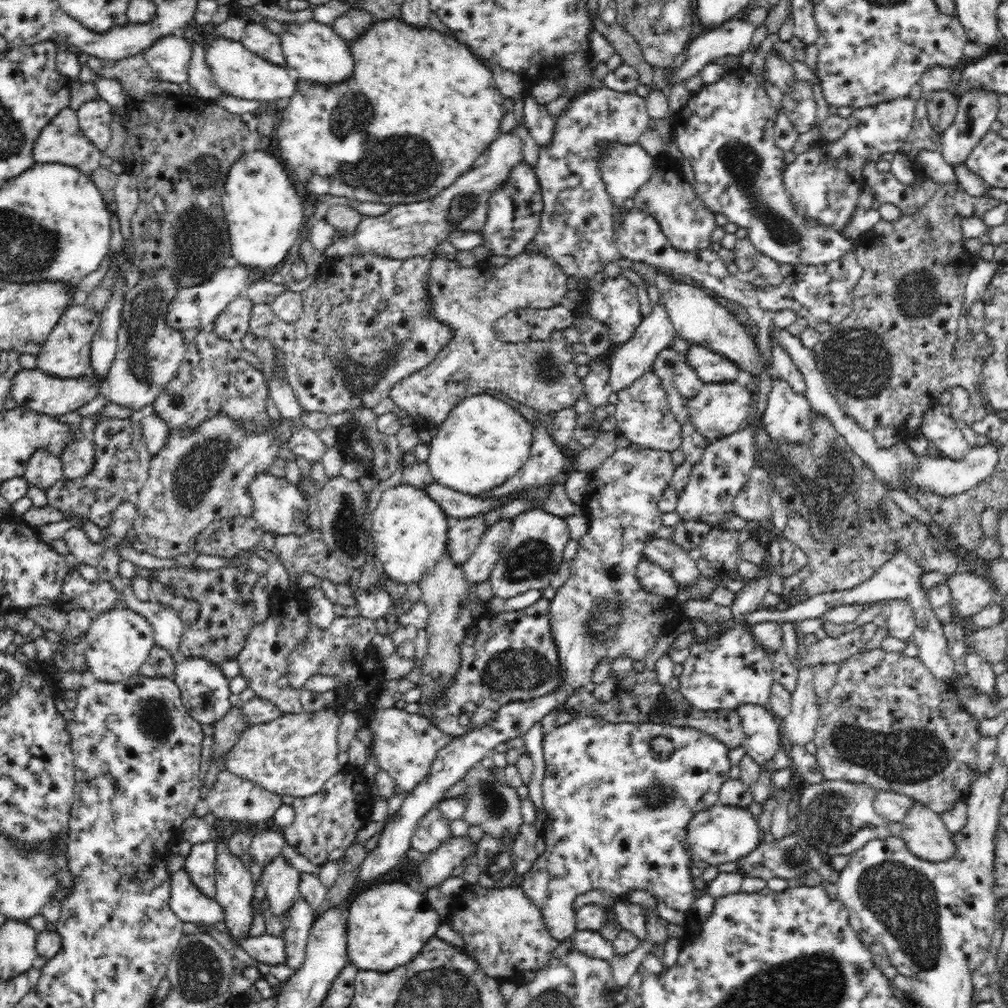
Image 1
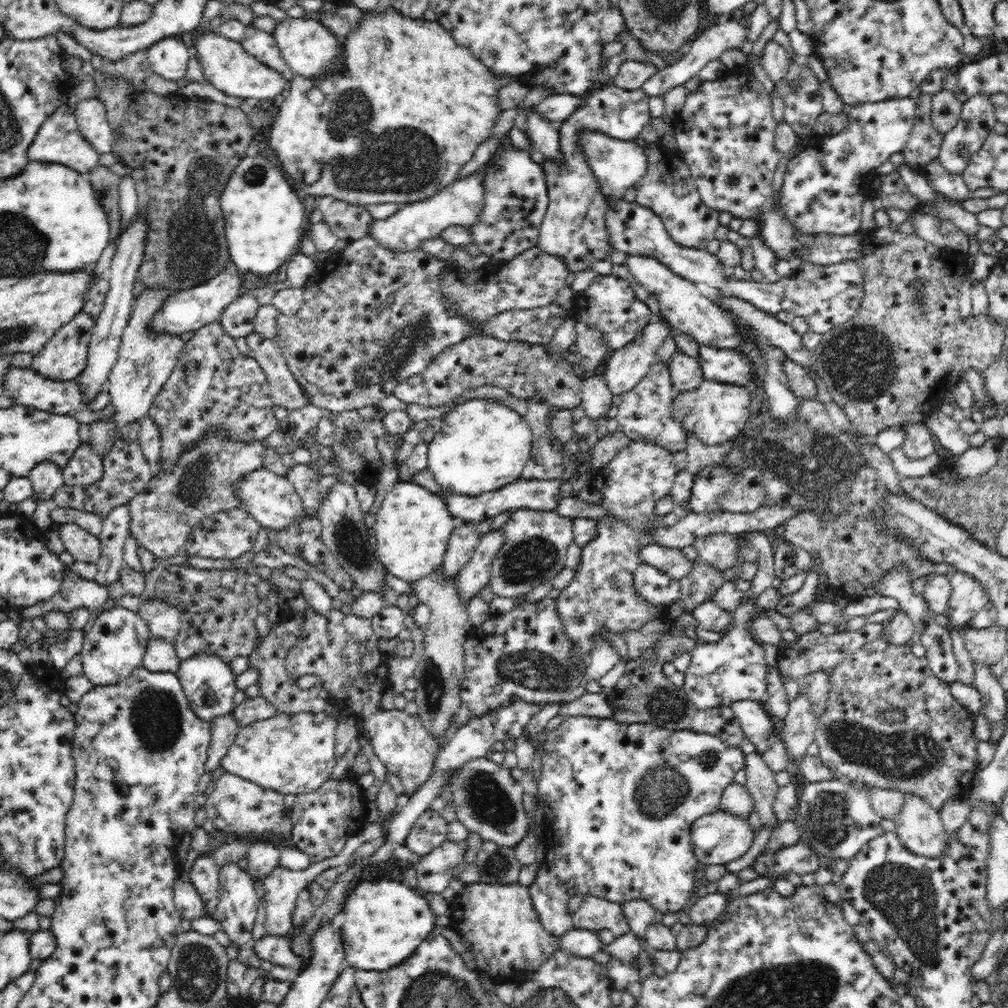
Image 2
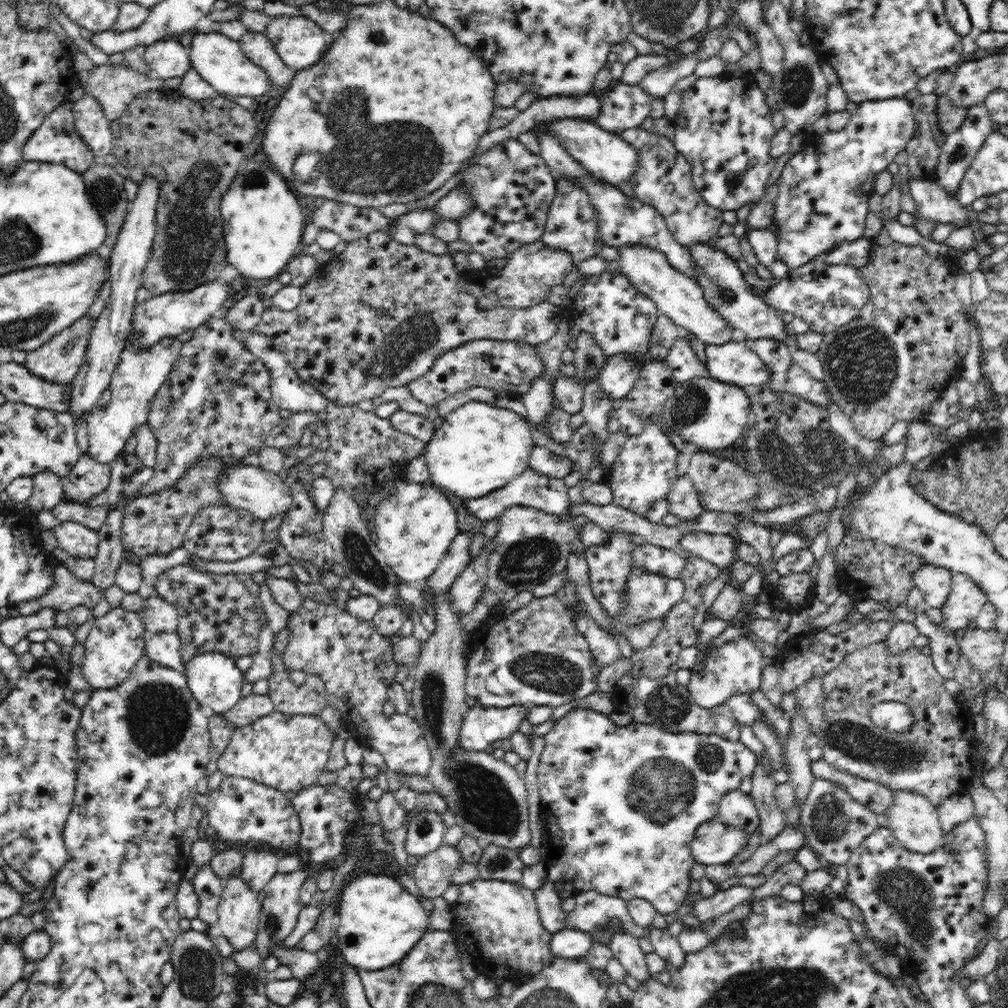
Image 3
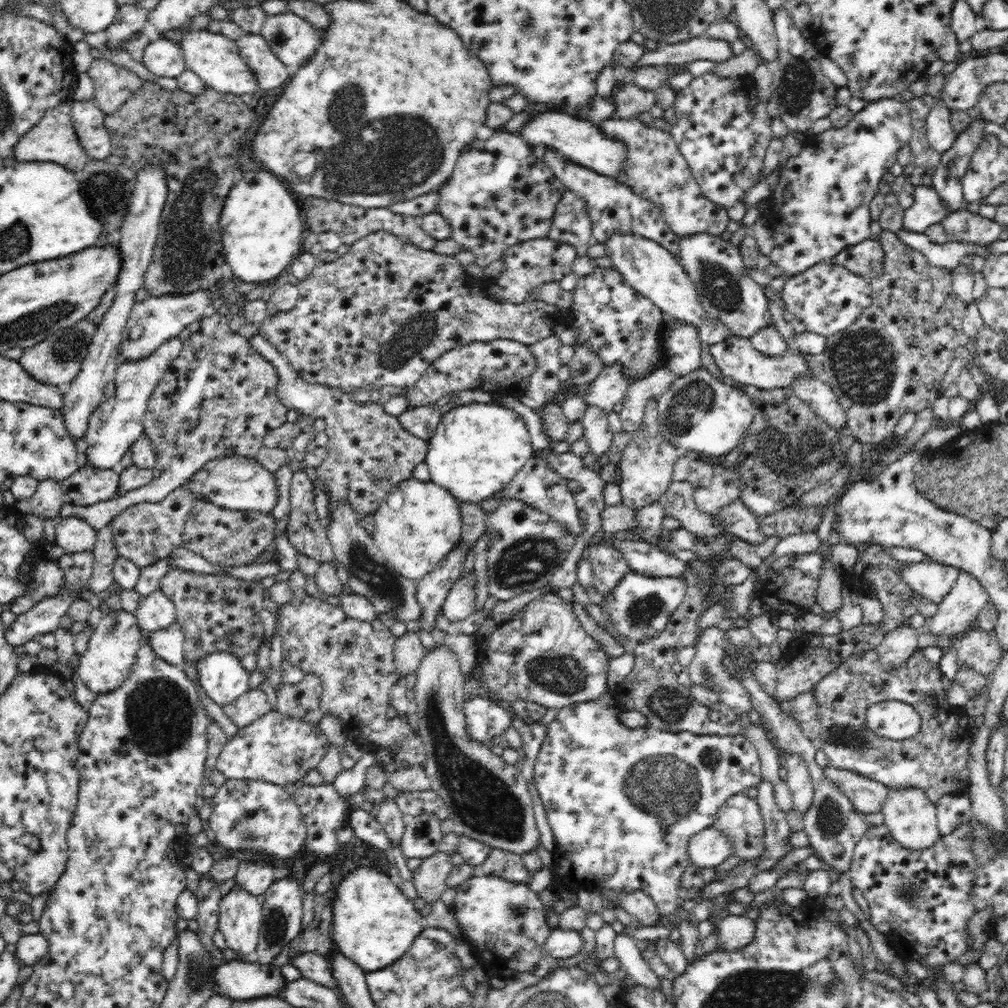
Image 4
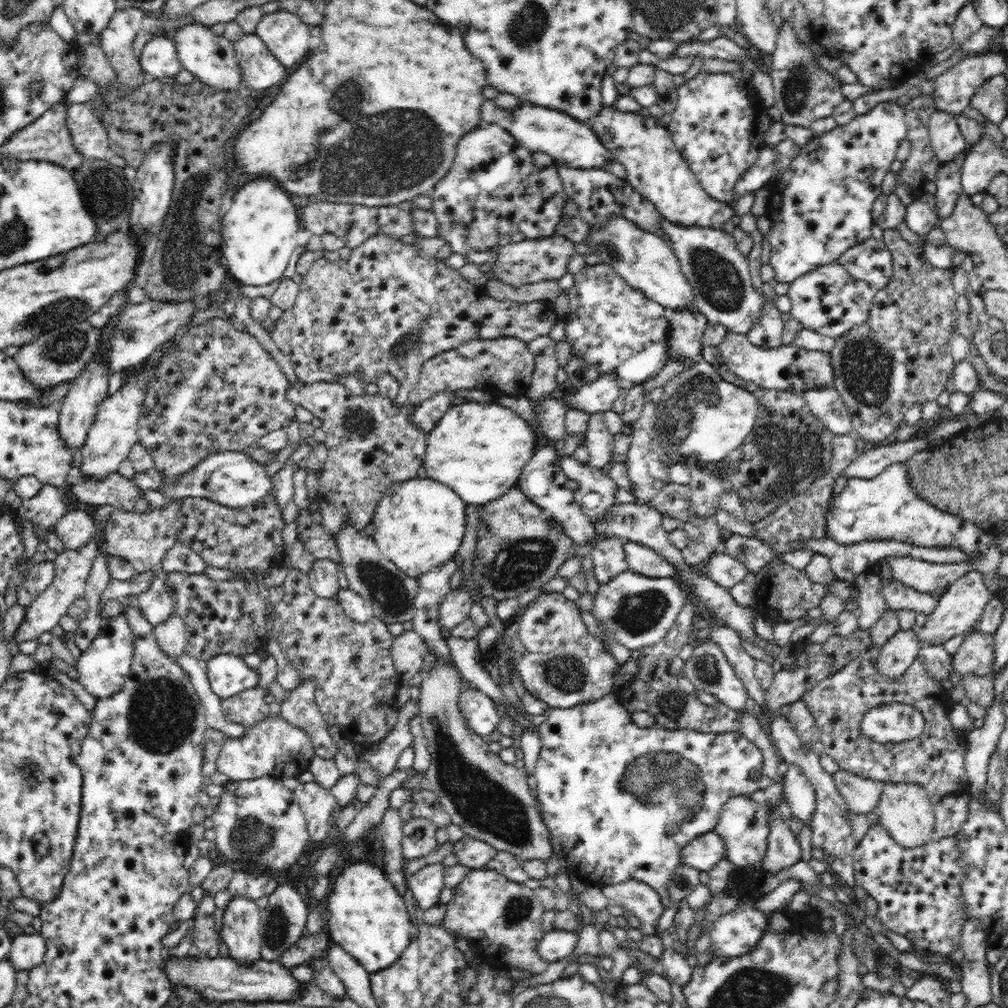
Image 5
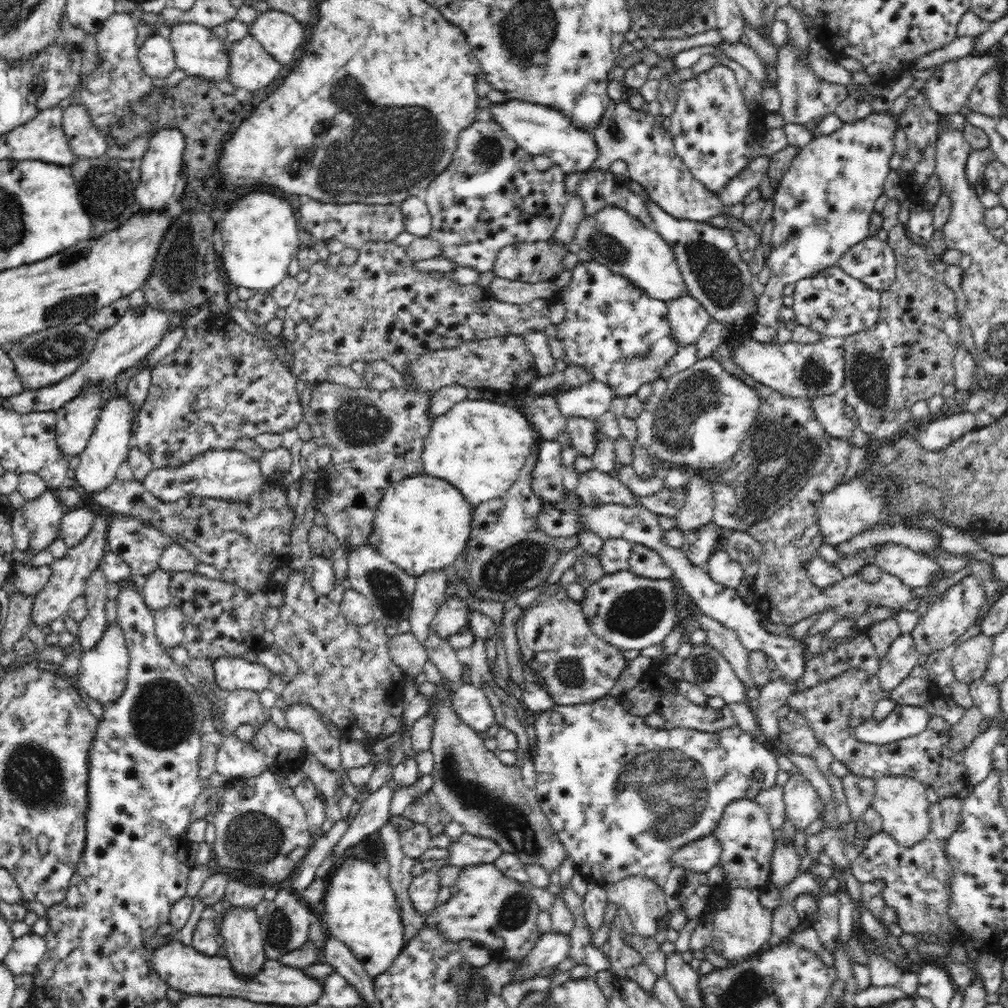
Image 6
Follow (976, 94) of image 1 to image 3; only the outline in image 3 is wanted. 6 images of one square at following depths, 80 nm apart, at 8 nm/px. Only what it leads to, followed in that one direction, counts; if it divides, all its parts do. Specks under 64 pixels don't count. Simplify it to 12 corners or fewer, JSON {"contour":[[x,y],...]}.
{"contour":[[983,102],[966,107],[936,162],[937,184],[954,196],[997,123]]}

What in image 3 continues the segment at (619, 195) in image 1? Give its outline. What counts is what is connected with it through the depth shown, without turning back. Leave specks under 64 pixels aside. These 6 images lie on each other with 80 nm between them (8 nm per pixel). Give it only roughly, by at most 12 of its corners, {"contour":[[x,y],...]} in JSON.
{"contour":[[576,119],[548,123],[595,182],[619,188],[640,168],[621,137]]}

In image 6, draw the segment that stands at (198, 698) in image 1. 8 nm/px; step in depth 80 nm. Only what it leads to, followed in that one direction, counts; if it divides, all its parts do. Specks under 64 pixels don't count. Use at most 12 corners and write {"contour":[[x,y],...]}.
{"contour":[[243,657],[212,660],[215,685],[262,692],[271,671]]}

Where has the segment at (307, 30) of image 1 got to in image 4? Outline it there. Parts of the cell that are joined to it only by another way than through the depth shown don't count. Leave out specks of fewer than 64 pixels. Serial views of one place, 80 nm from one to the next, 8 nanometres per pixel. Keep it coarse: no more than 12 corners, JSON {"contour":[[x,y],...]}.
{"contour":[[288,11],[268,15],[261,35],[295,70],[312,60],[324,35]]}

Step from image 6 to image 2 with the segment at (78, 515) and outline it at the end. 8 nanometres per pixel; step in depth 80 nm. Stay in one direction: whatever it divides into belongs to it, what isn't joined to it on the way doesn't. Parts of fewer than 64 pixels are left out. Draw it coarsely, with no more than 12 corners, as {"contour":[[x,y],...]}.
{"contour":[[74,523],[60,526],[65,550],[76,561],[96,564],[101,542]]}

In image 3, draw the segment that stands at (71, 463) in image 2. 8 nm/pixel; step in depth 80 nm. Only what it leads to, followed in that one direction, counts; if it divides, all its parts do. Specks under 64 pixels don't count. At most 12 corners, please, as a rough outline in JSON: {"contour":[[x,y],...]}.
{"contour":[[81,453],[62,476],[63,492],[75,502],[108,486],[110,464]]}

